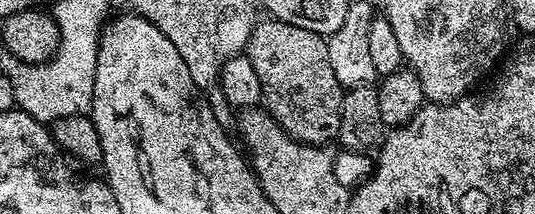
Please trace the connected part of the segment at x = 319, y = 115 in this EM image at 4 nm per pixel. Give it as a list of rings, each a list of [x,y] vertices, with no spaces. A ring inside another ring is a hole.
[[[260,20],[252,29],[245,56],[253,63],[257,79],[261,79],[263,101],[267,112],[295,141],[320,147],[326,146],[328,144],[326,141],[334,142],[339,136],[341,127],[341,103],[345,90],[337,83],[337,75],[333,75],[333,63],[329,63],[325,38],[320,33],[305,31],[305,27],[297,27],[288,21],[266,20]]]

